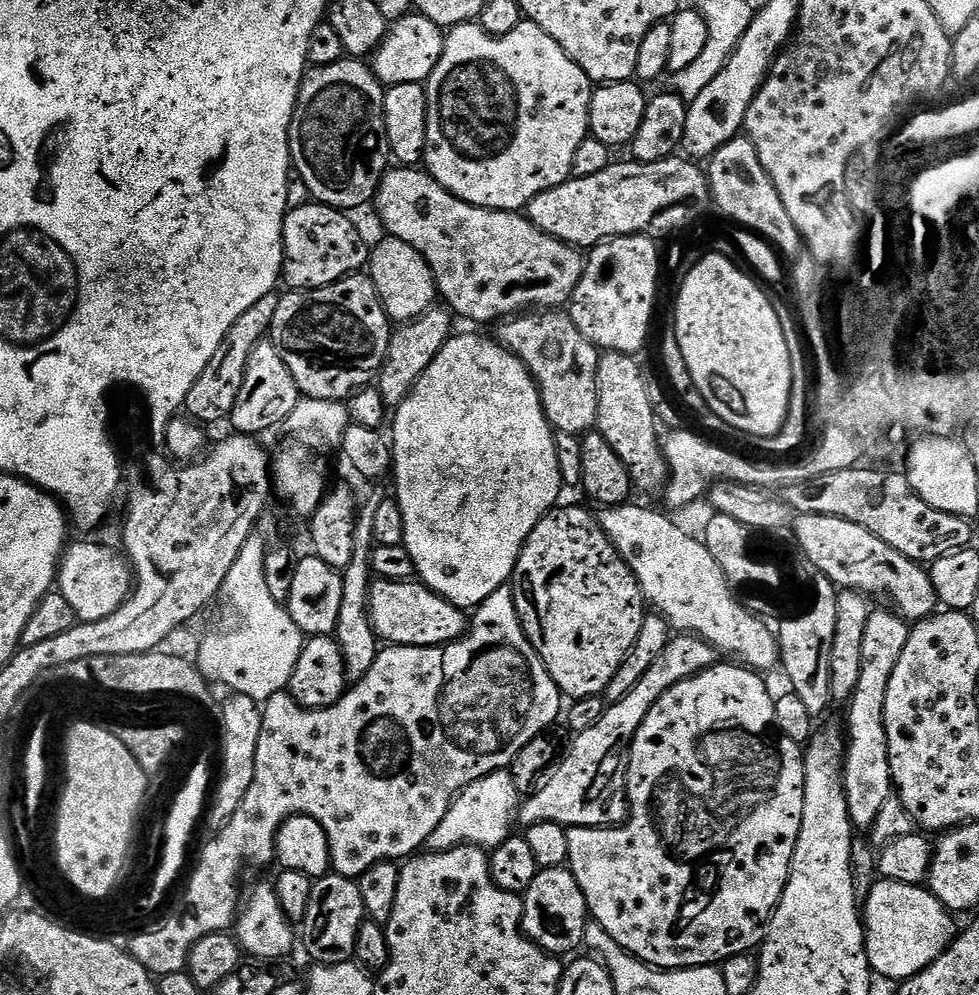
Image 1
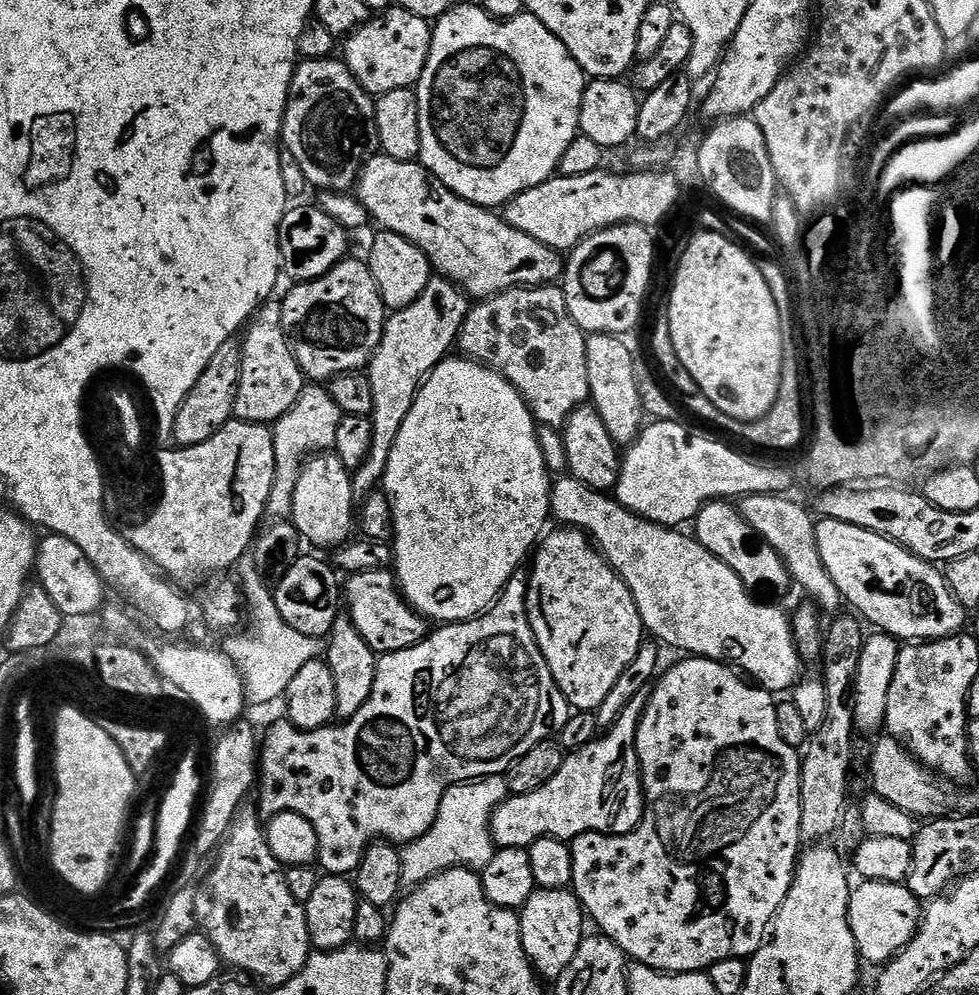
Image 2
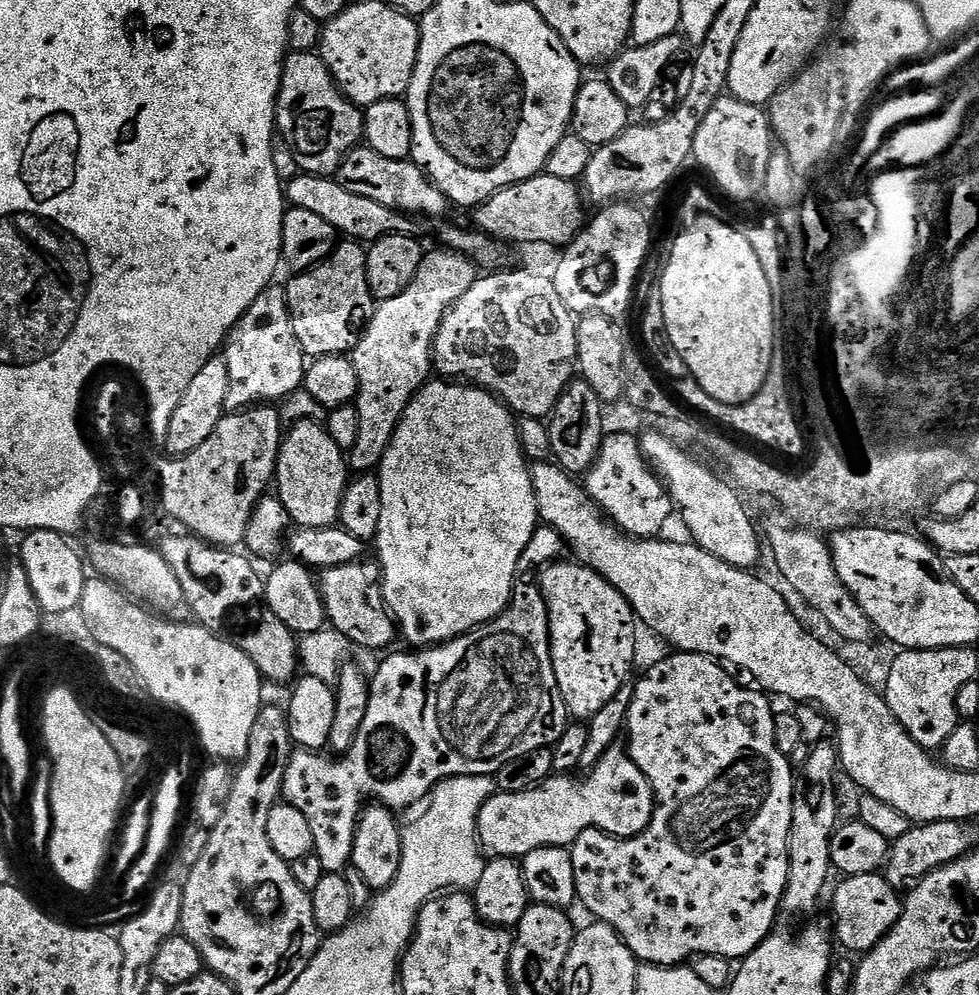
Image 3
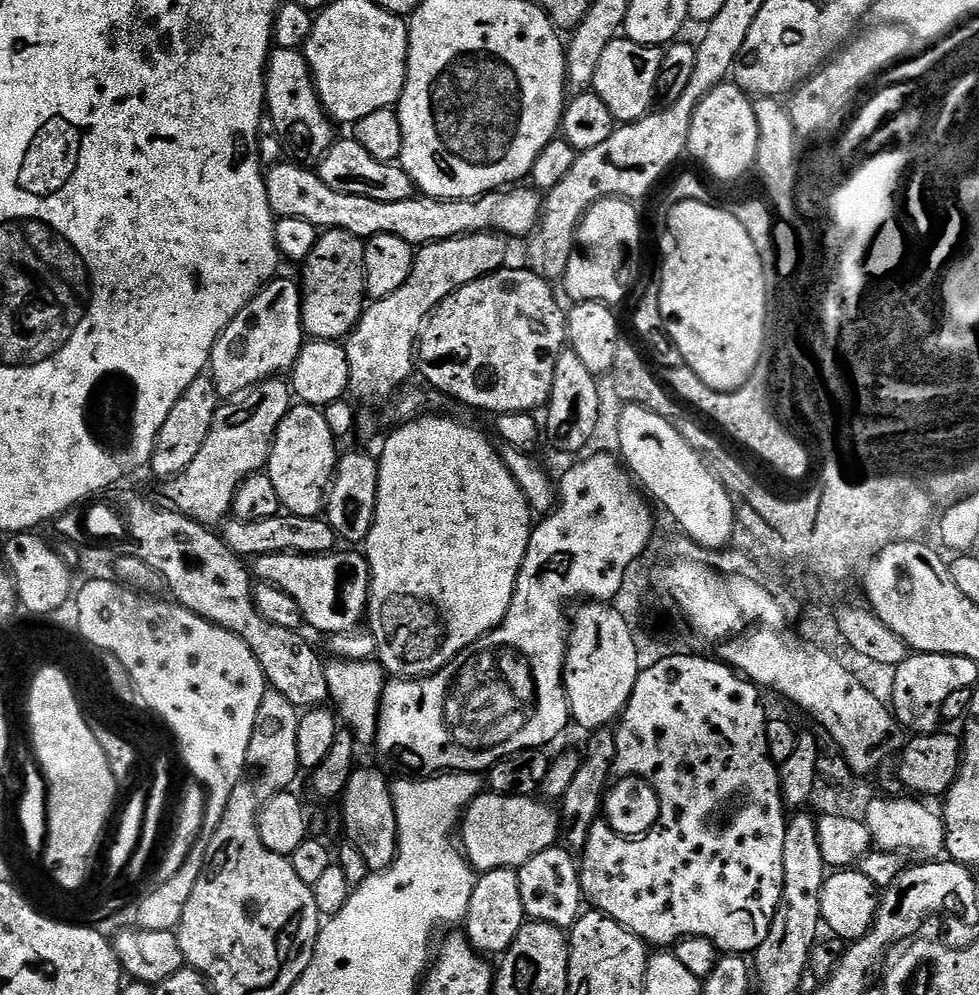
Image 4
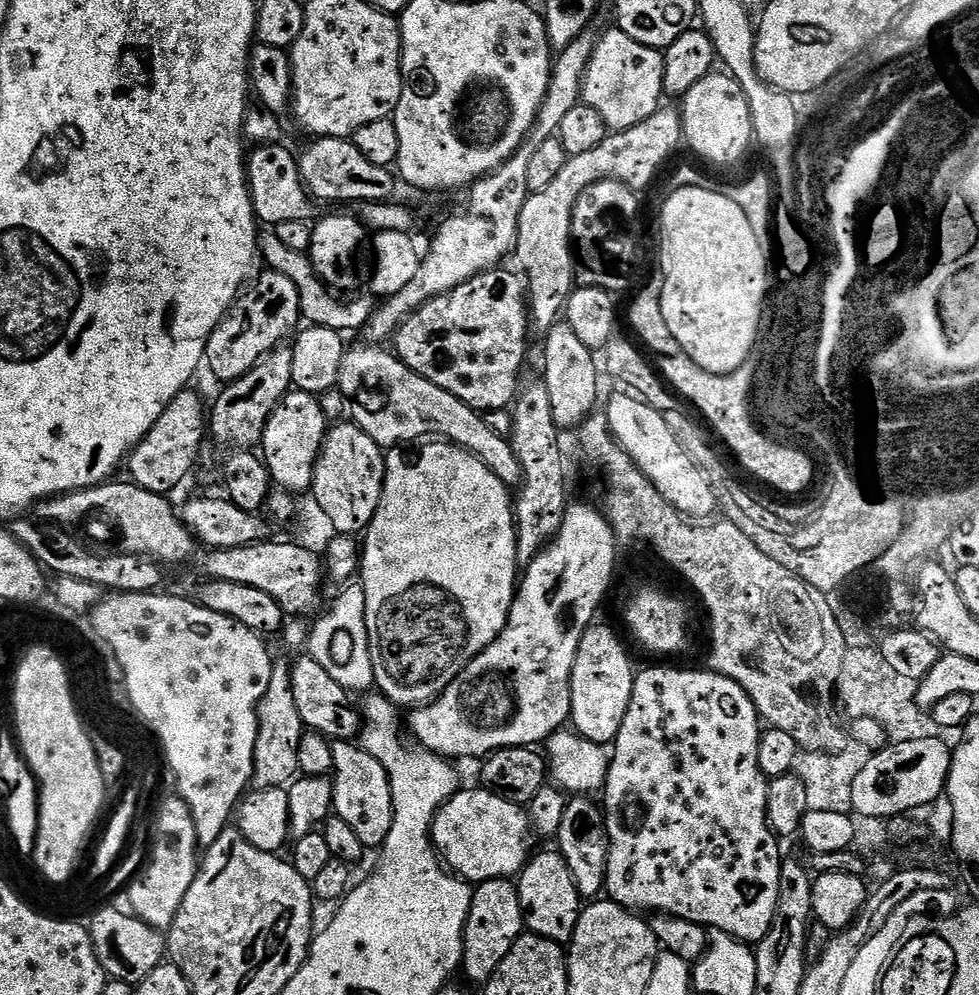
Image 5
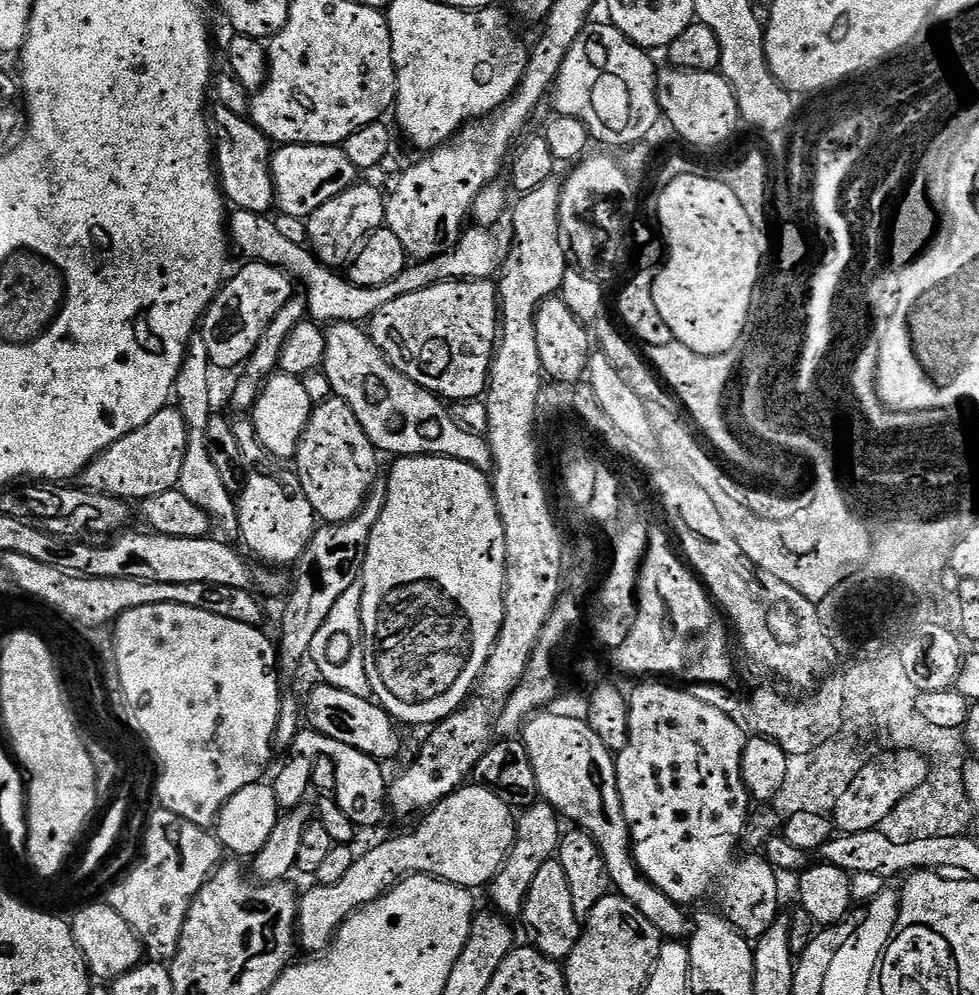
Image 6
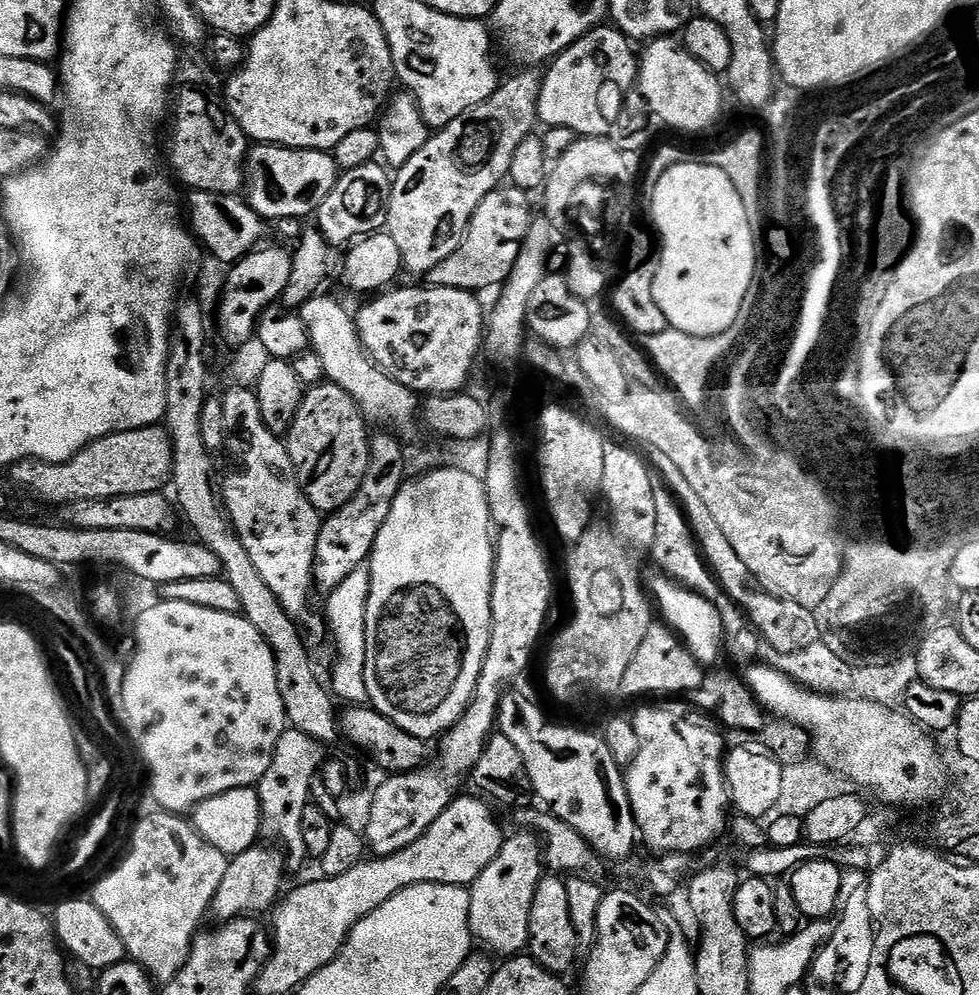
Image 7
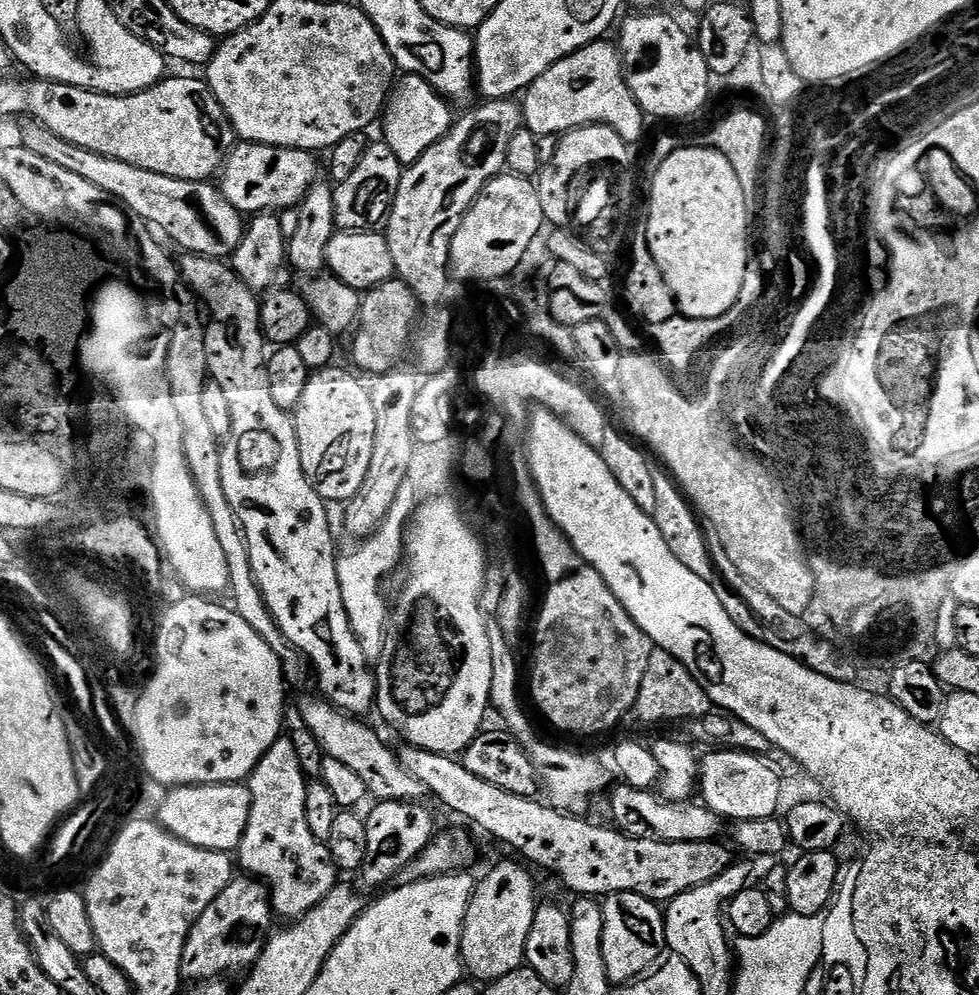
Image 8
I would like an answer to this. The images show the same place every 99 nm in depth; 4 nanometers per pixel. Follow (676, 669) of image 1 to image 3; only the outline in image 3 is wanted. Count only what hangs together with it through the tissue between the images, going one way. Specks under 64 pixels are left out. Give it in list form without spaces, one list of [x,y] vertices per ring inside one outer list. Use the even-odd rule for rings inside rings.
[[[617,742],[602,754],[602,758],[593,768],[587,769],[585,780],[574,779],[568,774],[556,774],[544,781],[536,788],[525,792],[502,792],[497,791],[482,806],[480,816],[476,819],[476,835],[479,839],[481,849],[489,857],[510,856],[523,858],[539,848],[568,848],[578,838],[578,834],[589,830],[606,832],[609,836],[627,838],[638,836],[648,829],[648,823],[652,820],[654,797],[652,787],[638,770],[638,766],[630,758],[627,747]]]

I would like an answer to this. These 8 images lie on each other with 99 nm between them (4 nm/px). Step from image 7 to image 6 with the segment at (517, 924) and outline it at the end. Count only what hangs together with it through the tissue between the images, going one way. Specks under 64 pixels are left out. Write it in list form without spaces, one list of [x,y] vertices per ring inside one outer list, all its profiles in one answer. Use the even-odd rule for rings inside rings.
[[[545,802],[531,804],[519,813],[516,822],[516,837],[512,843],[512,849],[503,866],[498,870],[496,877],[492,879],[490,891],[492,891],[491,907],[505,918],[519,917],[524,911],[526,894],[530,894],[530,882],[534,882],[538,870],[546,866],[560,851],[560,838],[562,835],[562,817],[551,805]]]

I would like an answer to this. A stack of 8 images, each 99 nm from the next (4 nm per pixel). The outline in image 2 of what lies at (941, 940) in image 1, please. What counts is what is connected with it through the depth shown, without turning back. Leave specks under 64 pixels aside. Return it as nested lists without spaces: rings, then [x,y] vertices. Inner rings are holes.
[[[865,880],[853,887],[850,906],[848,907],[848,925],[854,934],[856,950],[865,965],[883,966],[888,961],[893,960],[912,941],[914,934],[920,929],[921,919],[922,902],[908,889],[907,883],[891,884],[890,882]]]

